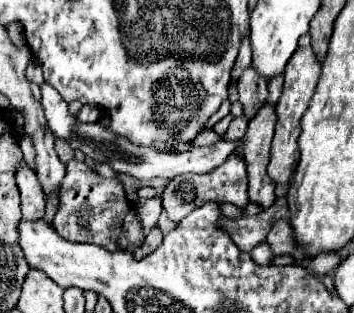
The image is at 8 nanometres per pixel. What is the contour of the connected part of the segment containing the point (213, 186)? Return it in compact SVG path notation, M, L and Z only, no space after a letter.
M231 154L219 168L207 172L207 174L183 174L173 178L163 192L163 210L173 222L181 222L185 216L189 216L191 210L203 206L205 202L231 202L239 208L245 208L249 204L247 196L247 166L245 160L239 154Z

